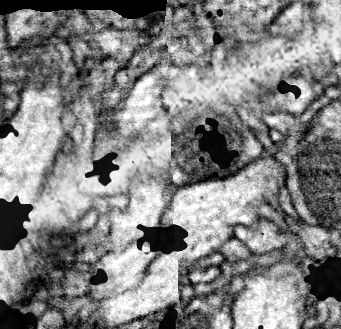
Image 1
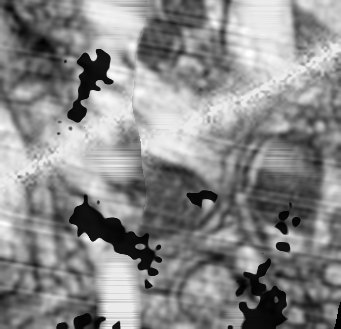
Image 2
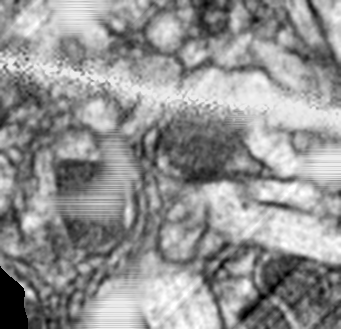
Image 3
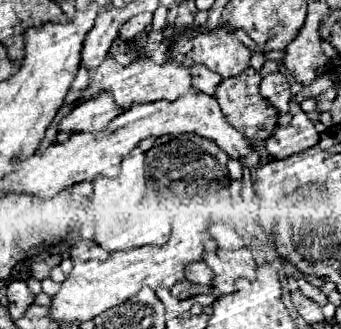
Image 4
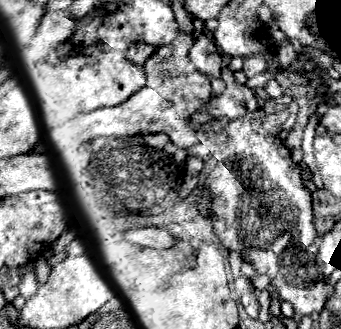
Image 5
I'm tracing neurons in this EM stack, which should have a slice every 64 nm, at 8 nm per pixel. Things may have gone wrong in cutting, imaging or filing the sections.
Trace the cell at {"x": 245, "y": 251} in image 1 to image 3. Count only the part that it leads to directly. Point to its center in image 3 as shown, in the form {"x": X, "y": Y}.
{"x": 209, "y": 244}

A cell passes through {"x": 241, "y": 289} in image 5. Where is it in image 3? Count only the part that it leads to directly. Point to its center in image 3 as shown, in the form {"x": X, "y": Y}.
{"x": 112, "y": 284}

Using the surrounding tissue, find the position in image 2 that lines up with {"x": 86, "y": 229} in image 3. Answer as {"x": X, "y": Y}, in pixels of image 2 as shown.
{"x": 303, "y": 162}

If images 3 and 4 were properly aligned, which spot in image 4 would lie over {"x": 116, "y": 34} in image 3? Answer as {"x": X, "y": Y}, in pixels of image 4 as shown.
{"x": 278, "y": 51}

